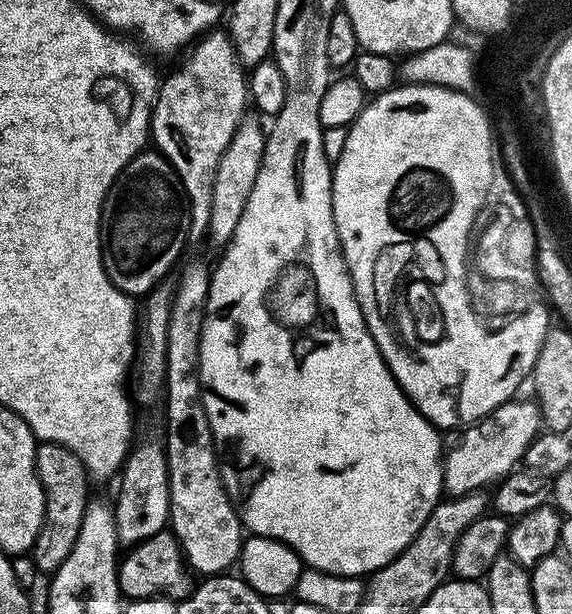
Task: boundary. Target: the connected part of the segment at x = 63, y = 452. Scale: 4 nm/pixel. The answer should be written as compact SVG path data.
M39 442L36 445L35 474L39 477L38 489L41 491L43 499L43 523L37 532L35 542L31 545L29 555L35 562L38 573L43 576L50 576L54 574L57 568L61 568L61 564L65 564L69 552L73 552L73 544L77 544L77 532L81 532L81 520L85 520L85 508L93 494L90 486L92 483L89 481L85 464L81 464L79 457L69 448L52 442Z

